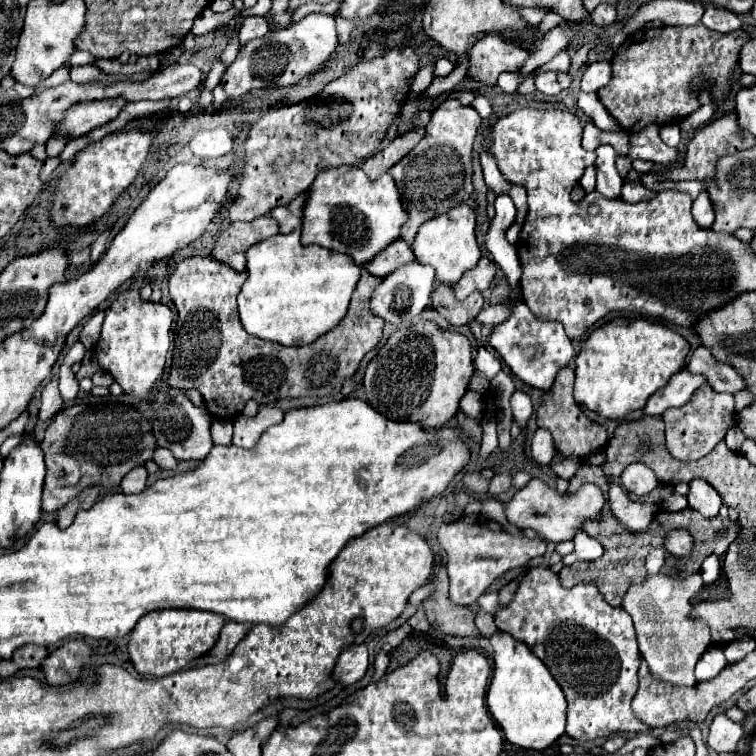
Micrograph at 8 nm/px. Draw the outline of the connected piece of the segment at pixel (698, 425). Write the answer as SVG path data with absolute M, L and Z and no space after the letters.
M704 384L704 388L698 388L698 392L694 392L694 398L690 398L682 408L670 408L662 414L662 418L666 422L668 452L678 460L698 460L710 454L716 444L724 440L730 426L736 424L734 396L714 392L708 384Z

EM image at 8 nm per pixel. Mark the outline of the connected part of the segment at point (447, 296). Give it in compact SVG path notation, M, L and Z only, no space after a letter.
M436 284L434 296L432 296L432 308L456 328L474 320L482 310L482 304L484 304L484 298L480 292L470 294L466 300L458 300L452 292L452 286L448 284Z

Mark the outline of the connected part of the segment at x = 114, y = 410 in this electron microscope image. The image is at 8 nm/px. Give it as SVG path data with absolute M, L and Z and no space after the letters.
M114 402L94 406L74 404L60 410L48 424L40 448L46 458L42 510L56 512L88 486L120 486L122 478L132 468L144 466L154 458L158 444L150 420L146 420L132 404Z

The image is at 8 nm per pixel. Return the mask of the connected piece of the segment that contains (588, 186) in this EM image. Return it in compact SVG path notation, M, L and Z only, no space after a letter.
M594 166L586 168L584 176L580 178L580 186L584 188L584 192L592 192L594 190L594 186L596 186L596 168Z

